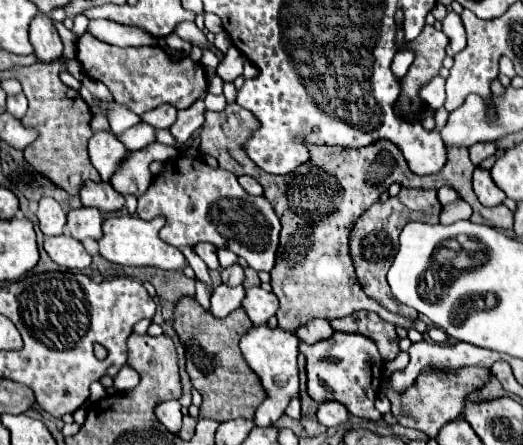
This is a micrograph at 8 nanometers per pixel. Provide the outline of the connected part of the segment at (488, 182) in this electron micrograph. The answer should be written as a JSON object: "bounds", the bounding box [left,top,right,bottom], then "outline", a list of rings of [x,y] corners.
{"bounds":[472,167,506,207],"outline":[[[476,167],[474,169],[474,175],[472,175],[472,183],[474,183],[474,191],[476,191],[480,203],[486,205],[486,207],[500,205],[504,201],[504,197],[506,197],[504,191],[492,181],[488,169]]]}

